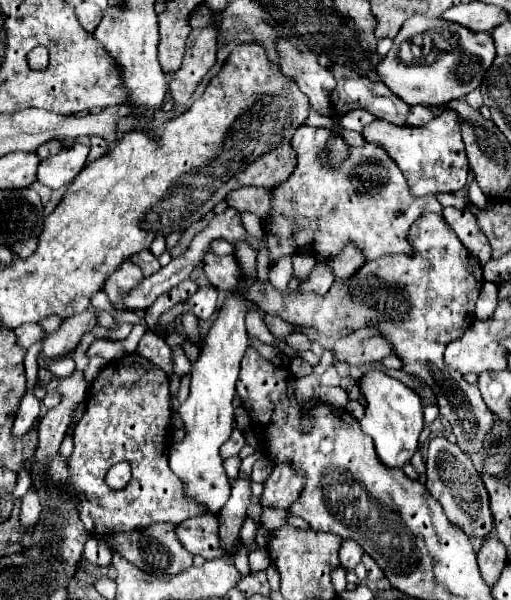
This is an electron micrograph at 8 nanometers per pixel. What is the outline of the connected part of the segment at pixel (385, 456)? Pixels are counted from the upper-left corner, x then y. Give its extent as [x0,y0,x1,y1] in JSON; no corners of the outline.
[361,372,423,468]

